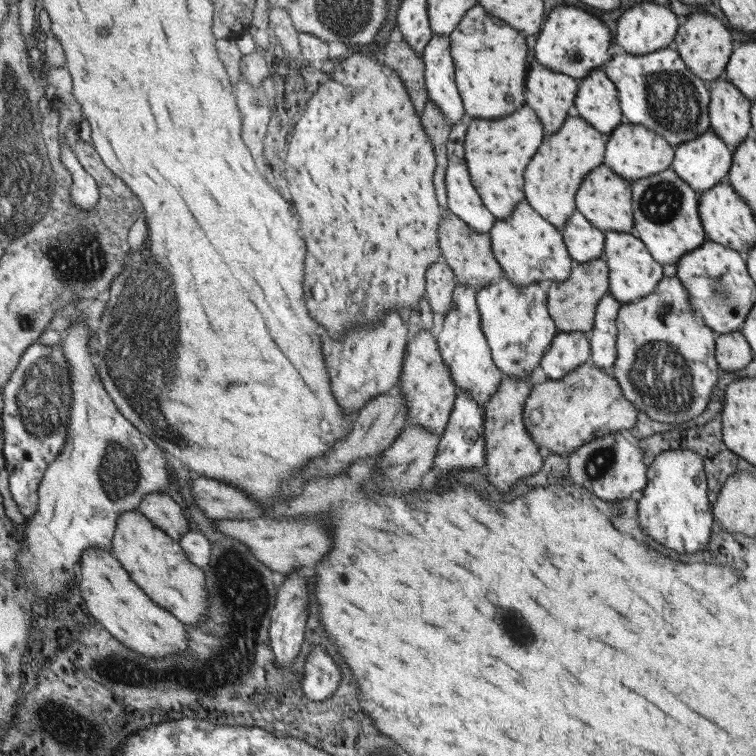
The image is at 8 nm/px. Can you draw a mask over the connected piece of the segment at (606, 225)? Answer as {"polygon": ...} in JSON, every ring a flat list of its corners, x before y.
{"polygon":[[602,164,588,173,578,191,576,191,576,208,592,225,601,231,634,232,634,217,631,203,631,181,614,173]]}

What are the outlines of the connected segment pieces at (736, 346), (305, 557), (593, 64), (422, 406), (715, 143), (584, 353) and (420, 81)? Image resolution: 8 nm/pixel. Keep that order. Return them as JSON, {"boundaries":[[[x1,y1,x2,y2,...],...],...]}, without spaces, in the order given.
{"boundaries":[[[742,331,714,332,715,357,721,372,736,372,750,364,754,358,750,343]],[[262,516,250,520,213,519,213,522,218,532,246,544,246,548,250,548,250,552,258,556,256,558,258,562,282,574,288,574,298,566,308,566,308,564,312,566,320,562,330,548,330,536,318,520,304,520,304,518,282,520,282,518,272,519,269,516]],[[575,1,574,6,570,6,570,4,556,4,556,6,552,8,552,12,548,14,546,24,542,26,540,36,538,36,538,40,536,40,536,46,534,46,535,59,538,60,540,64,548,66,550,70,554,70,554,72,559,72,572,78,585,79,593,68,603,68,602,64,608,60,608,48,610,48,611,44,610,36,610,28,608,28,600,18,584,12,582,8,576,8]],[[430,329,418,331,409,340,402,370,400,384,397,389,402,392,409,405,406,427,422,425,431,434,441,436,448,424,458,390,450,369,446,367,444,359,440,356,438,341,432,335]],[[712,130,675,147,671,170,698,194,727,178,733,152]],[[558,331,540,361,542,370,550,380,561,380,576,367,589,362,591,348,588,332]],[[403,39,400,42,390,42,380,57,384,64,398,73,410,95,410,100,414,103,414,109,421,115,428,101,428,91,424,83,423,55,418,55]]]}

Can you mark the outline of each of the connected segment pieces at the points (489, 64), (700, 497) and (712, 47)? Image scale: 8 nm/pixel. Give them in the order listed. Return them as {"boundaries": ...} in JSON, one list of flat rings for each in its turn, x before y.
{"boundaries":[[[476,4,464,14,449,38,457,89,466,114,490,120,508,116,524,106,524,80,529,66,524,64,528,46,522,34]],[[692,449,666,450,654,457,647,469,647,484,637,501,638,523,656,542,678,553,706,549,714,524,708,499,704,459]],[[696,10,688,18,681,20,673,47,680,53,686,67,698,78,709,84,724,77,726,65,732,54,732,32,722,22,708,12]]]}

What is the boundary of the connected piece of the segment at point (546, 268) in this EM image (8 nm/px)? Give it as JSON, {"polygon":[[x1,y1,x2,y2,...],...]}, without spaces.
{"polygon":[[528,201,518,203,510,218,495,219,489,233,494,257,512,283,548,285,552,281,565,281,570,276,574,260,568,254,561,231,542,218]]}

